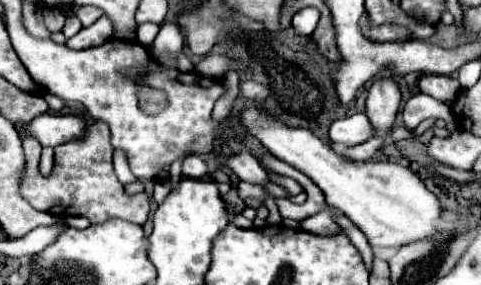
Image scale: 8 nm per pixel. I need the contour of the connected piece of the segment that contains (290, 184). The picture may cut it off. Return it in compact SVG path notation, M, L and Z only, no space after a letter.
M269 172L269 180L273 182L273 184L279 184L279 186L283 186L287 192L289 192L289 196L295 196L295 194L299 194L299 192L303 192L303 188L295 182L295 180L291 180L291 178L285 178L285 176L279 176L279 174L273 174L273 172Z

